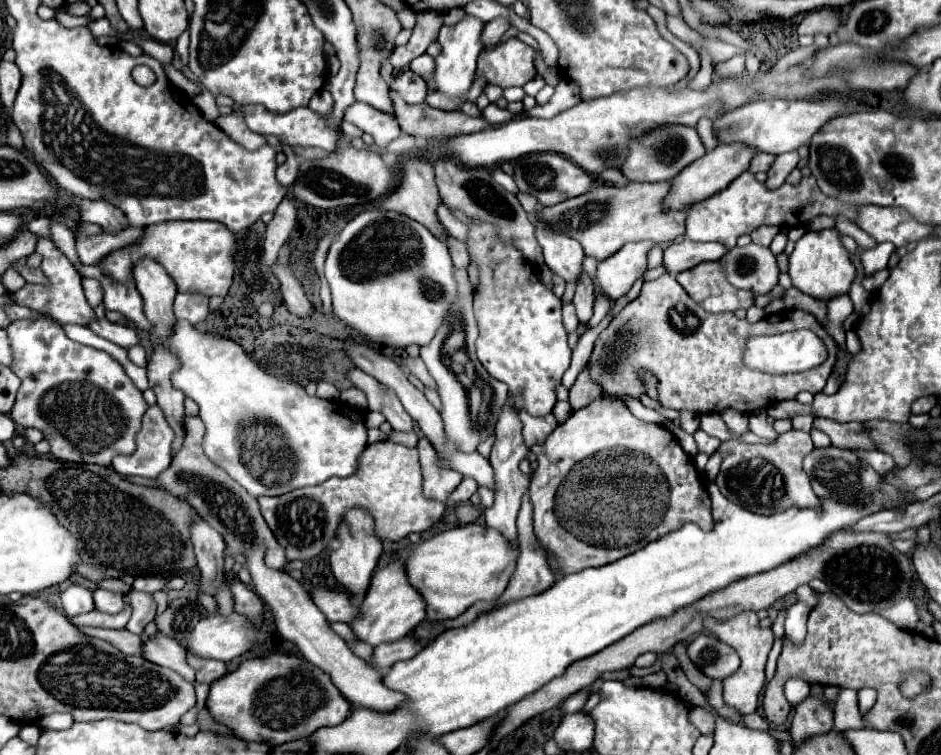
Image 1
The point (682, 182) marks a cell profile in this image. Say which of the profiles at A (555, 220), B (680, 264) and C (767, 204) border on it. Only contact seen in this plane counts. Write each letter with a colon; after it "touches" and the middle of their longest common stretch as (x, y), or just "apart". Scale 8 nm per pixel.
A: touches (663, 199)
B: apart
C: touches (716, 192)

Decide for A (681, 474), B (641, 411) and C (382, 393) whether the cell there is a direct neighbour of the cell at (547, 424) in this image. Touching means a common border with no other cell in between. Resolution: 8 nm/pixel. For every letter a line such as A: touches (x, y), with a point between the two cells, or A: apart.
A: touches (545, 439)
B: apart
C: apart

